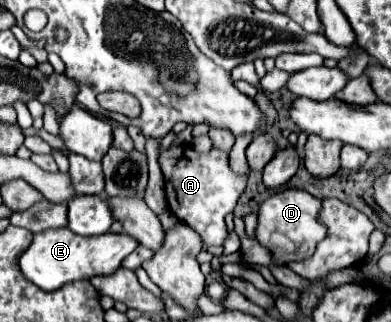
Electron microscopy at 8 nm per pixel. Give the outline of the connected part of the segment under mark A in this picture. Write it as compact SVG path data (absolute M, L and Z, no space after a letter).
M171 144L166 150L159 145L158 163L164 173L164 193L170 211L192 229L196 229L206 245L222 246L228 231L224 215L234 211L238 197L246 187L246 175L230 169L228 153L212 147L208 153L196 153L190 144Z

